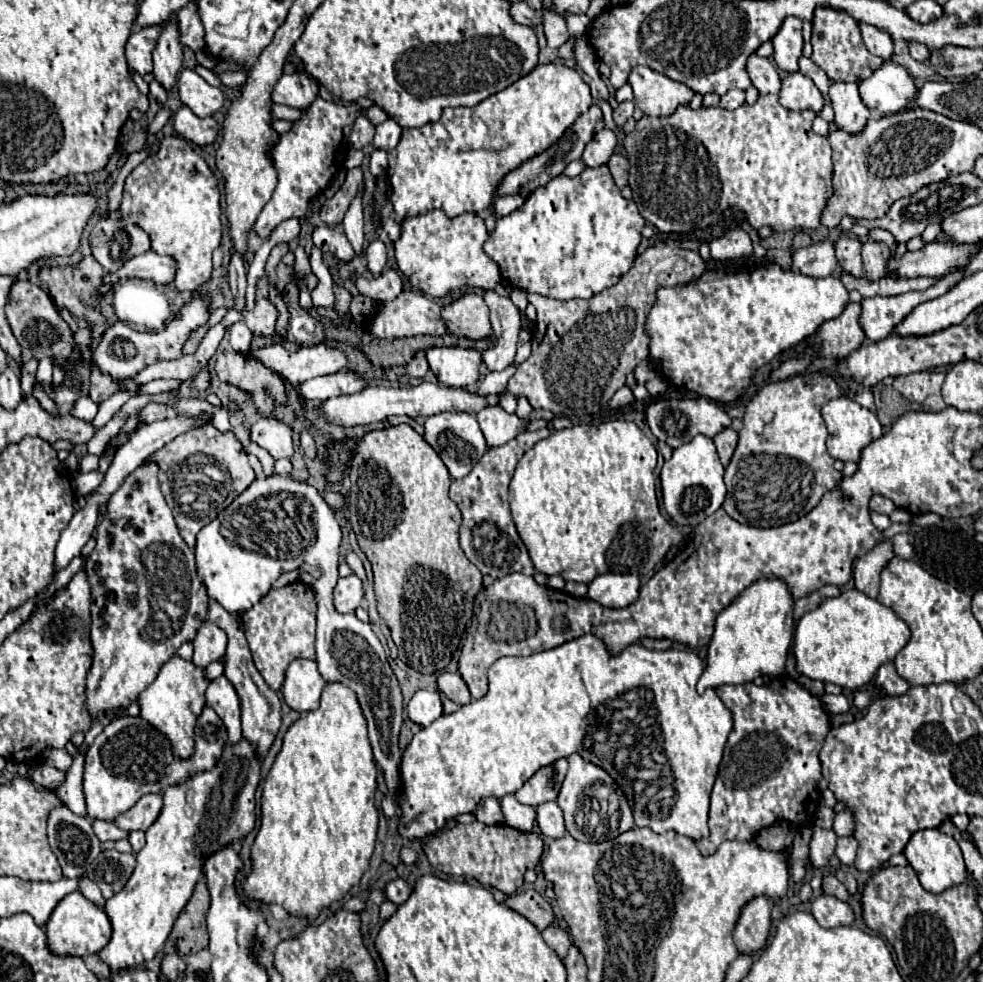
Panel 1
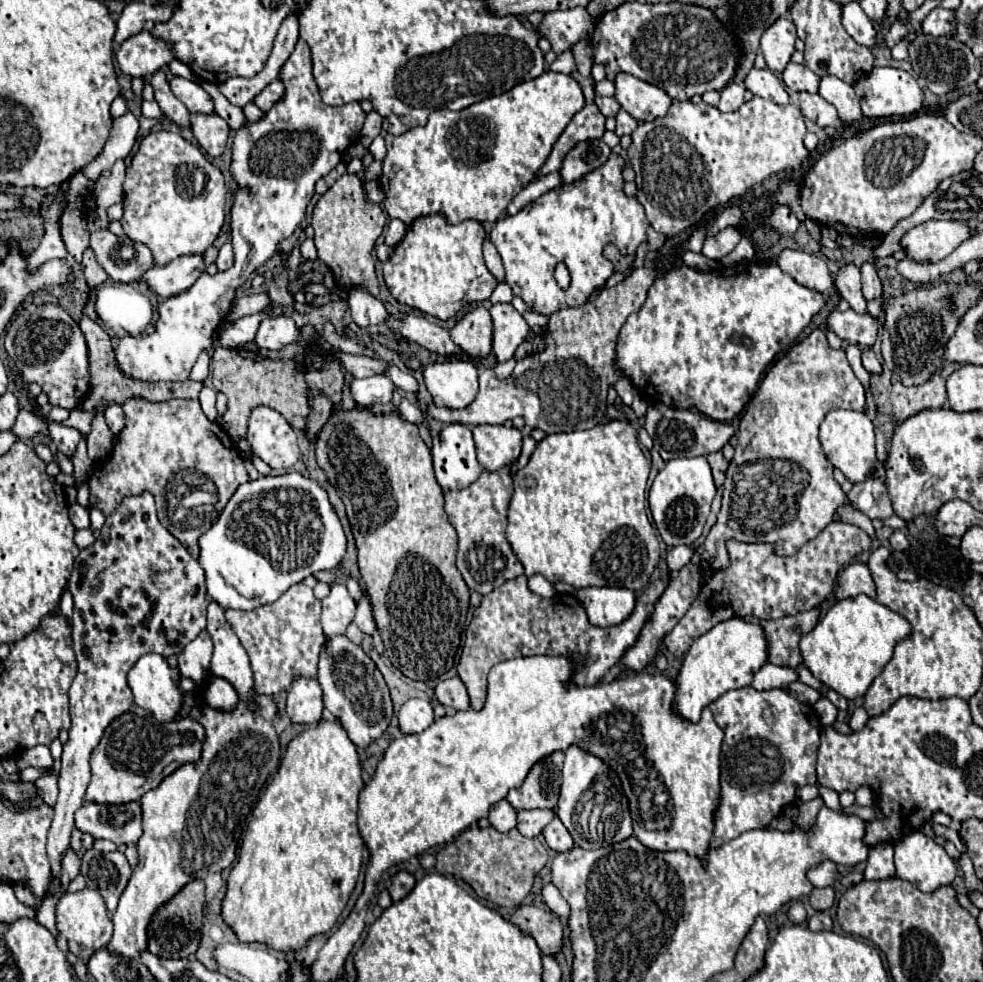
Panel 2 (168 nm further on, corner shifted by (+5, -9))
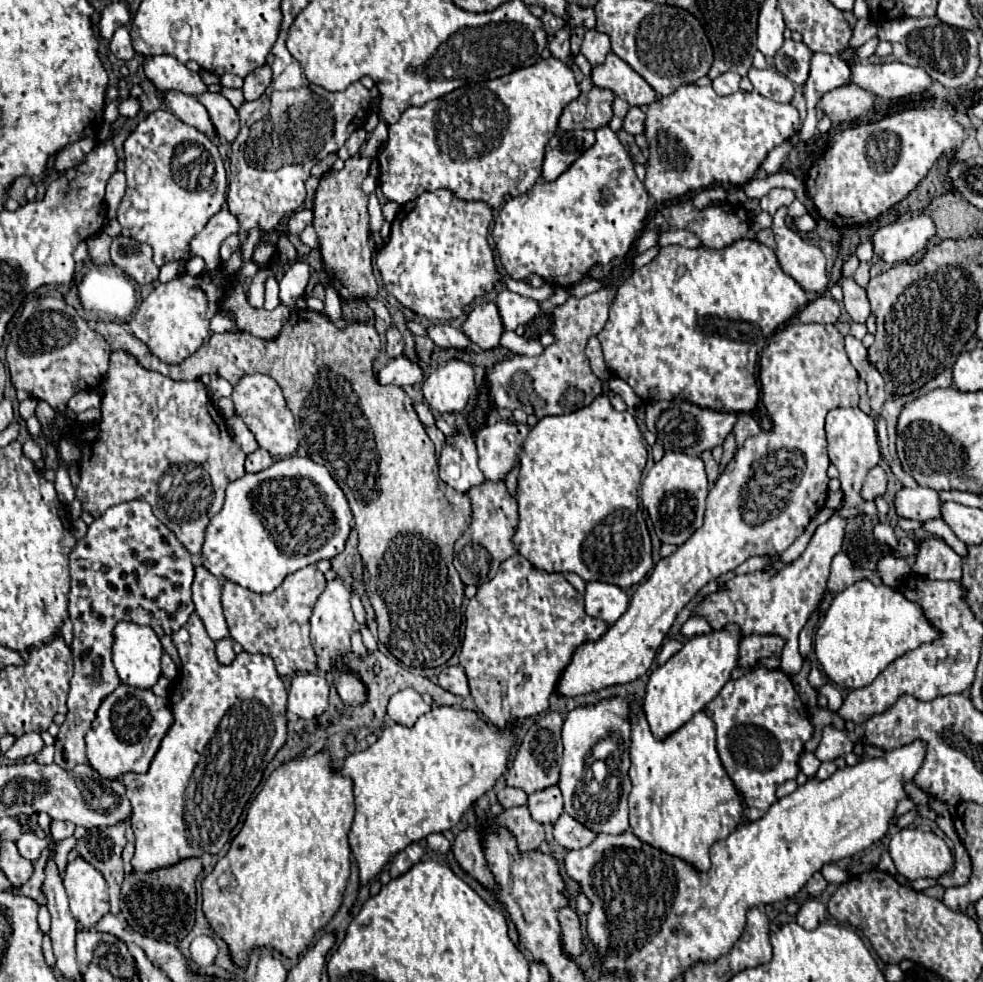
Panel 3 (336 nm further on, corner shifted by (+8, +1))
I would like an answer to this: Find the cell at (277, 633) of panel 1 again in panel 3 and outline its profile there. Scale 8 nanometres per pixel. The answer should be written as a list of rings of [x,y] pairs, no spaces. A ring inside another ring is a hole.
[[[307,565],[291,575],[271,593],[253,593],[233,581],[225,581],[221,589],[221,605],[229,635],[241,643],[247,653],[269,655],[279,675],[313,673],[317,671],[317,657],[309,641],[309,619],[319,595],[325,591],[325,577],[317,565]]]

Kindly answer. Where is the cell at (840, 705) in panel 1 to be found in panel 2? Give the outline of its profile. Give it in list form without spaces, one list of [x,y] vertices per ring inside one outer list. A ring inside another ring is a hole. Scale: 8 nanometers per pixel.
[[[822,695],[816,703],[814,703],[814,711],[818,713],[820,717],[820,723],[826,727],[826,725],[832,725],[836,721],[836,715],[838,715],[838,709],[828,701],[826,695]]]

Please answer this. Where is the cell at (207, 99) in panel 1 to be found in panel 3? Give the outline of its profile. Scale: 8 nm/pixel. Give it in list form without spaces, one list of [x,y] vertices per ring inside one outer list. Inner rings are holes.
[[[149,55],[143,61],[143,71],[147,79],[155,85],[159,93],[181,91],[187,95],[199,95],[207,91],[199,73],[193,73],[173,55]]]

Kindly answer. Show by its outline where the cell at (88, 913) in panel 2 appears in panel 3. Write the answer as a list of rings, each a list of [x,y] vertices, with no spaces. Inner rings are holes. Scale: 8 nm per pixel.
[[[83,857],[67,863],[63,885],[71,913],[79,921],[79,929],[91,929],[105,913],[109,913],[107,881],[99,869]]]

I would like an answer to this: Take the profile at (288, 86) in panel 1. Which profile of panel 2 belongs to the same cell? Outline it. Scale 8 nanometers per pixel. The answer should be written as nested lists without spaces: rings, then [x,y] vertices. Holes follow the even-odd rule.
[[[272,81],[272,85],[268,85],[258,97],[256,97],[256,105],[262,109],[262,111],[268,111],[272,109],[274,103],[278,103],[278,99],[284,97],[284,83],[282,81]]]

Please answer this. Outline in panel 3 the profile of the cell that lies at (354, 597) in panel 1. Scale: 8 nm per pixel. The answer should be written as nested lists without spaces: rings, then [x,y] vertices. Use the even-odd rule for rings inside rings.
[[[337,577],[337,579],[327,583],[323,595],[319,597],[319,601],[315,605],[315,611],[313,611],[313,617],[311,617],[311,643],[313,643],[313,649],[317,653],[317,667],[323,673],[331,671],[335,661],[345,657],[351,651],[349,637],[351,637],[353,631],[359,629],[357,621],[353,619],[349,597],[351,597],[351,589],[345,587],[343,581]]]

